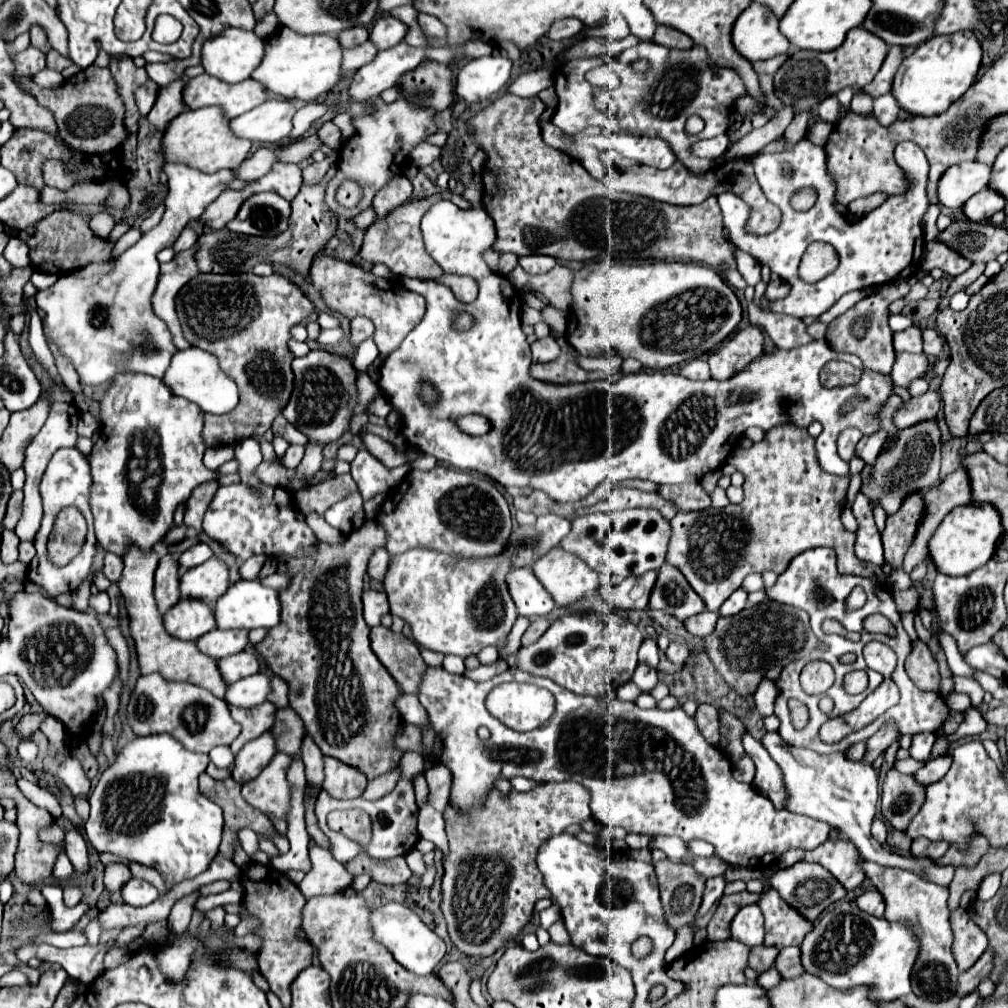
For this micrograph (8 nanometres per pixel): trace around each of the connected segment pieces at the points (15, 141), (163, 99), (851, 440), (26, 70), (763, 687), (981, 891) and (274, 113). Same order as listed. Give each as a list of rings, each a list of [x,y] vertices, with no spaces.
[[[35,129],[17,131],[1,151],[1,165],[13,171],[18,181],[25,181],[37,189],[45,186],[41,173],[47,159],[65,157],[63,147],[55,143],[47,133]]]
[[[181,79],[159,89],[159,101],[155,101],[155,109],[151,109],[151,113],[147,115],[147,121],[155,125],[161,133],[167,131],[169,123],[177,115],[187,111],[187,105],[183,101],[183,89],[185,89],[185,83]]]
[[[854,428],[846,429],[839,435],[837,451],[839,451],[839,457],[841,457],[845,463],[849,463],[853,457],[857,457],[855,447],[857,447],[857,443],[862,437],[863,434]]]
[[[29,45],[13,59],[13,63],[15,63],[14,82],[20,87],[20,75],[35,75],[39,69],[45,67],[45,53]]]
[[[765,677],[759,683],[759,687],[755,691],[755,705],[757,705],[757,709],[759,709],[759,713],[763,717],[767,717],[767,715],[771,715],[775,711],[775,701],[777,701],[779,693],[781,693],[781,689],[779,689],[777,681]]]
[[[989,873],[977,889],[977,901],[989,901],[999,887],[1001,887],[1001,873]]]
[[[269,99],[265,105],[259,105],[235,119],[231,119],[231,129],[243,139],[255,143],[279,145],[279,141],[289,139],[293,131],[295,107],[287,99]]]

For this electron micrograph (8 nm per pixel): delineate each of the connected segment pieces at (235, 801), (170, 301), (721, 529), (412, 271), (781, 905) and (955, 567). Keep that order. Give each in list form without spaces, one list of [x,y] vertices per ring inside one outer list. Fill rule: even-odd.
[[[207,773],[199,775],[199,789],[205,797],[209,797],[211,801],[215,801],[225,817],[227,817],[227,827],[223,835],[235,835],[235,831],[249,827],[255,833],[263,835],[263,833],[277,833],[271,825],[271,821],[253,805],[249,805],[243,795],[241,795],[241,785],[229,777],[223,781],[217,781],[213,777],[209,777]]]
[[[195,243],[191,249],[177,253],[169,263],[161,265],[159,283],[157,283],[155,297],[153,297],[155,313],[159,313],[159,317],[163,317],[163,321],[167,321],[167,327],[171,329],[173,341],[179,349],[189,349],[191,345],[185,339],[177,313],[175,313],[175,297],[177,297],[179,289],[183,285],[187,285],[187,281],[191,281],[193,277],[199,275],[199,267],[195,261],[197,251],[199,251],[199,245]]]
[[[785,423],[767,431],[765,439],[755,443],[751,449],[735,449],[727,463],[745,475],[743,491],[745,497],[737,505],[727,505],[725,509],[709,507],[703,511],[679,511],[671,519],[673,537],[667,553],[667,563],[671,561],[677,567],[689,585],[699,593],[709,611],[719,611],[723,601],[741,587],[743,579],[749,573],[773,571],[781,575],[793,557],[813,547],[833,547],[839,557],[839,573],[854,574],[874,578],[879,585],[884,585],[885,576],[881,567],[859,561],[855,557],[855,533],[847,533],[839,521],[839,515],[845,507],[845,493],[849,485],[849,477],[837,477],[825,473],[815,457],[815,439],[807,433],[807,429]]]
[[[443,191],[443,193],[435,193],[431,197],[419,199],[419,201],[409,201],[403,203],[399,209],[395,209],[395,213],[383,217],[383,221],[373,223],[367,231],[365,231],[365,241],[361,245],[361,259],[369,261],[371,265],[383,263],[385,267],[389,267],[391,273],[401,275],[401,277],[417,277],[417,279],[439,279],[443,275],[443,271],[439,269],[439,265],[435,261],[431,261],[431,257],[427,255],[425,247],[423,247],[423,237],[421,237],[421,229],[419,229],[419,221],[423,217],[423,213],[429,209],[431,203],[439,201],[439,199],[448,199],[461,209],[467,209],[467,201],[461,199],[461,195],[451,191]]]
[[[773,889],[761,897],[759,907],[765,917],[765,945],[775,945],[779,949],[801,945],[803,937],[813,929],[813,925],[803,921]]]
[[[971,501],[963,507],[955,507],[939,525],[929,541],[929,557],[945,575],[967,575],[973,569],[985,565],[993,553],[999,537],[1003,535],[1001,513],[991,503]]]

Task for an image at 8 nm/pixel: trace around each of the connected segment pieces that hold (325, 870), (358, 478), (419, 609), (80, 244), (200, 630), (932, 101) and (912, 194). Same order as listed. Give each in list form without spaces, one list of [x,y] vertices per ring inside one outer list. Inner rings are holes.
[[[317,845],[311,847],[309,859],[313,867],[299,883],[299,889],[303,891],[305,897],[331,895],[331,893],[337,893],[339,889],[345,889],[351,883],[353,877],[347,873],[343,865],[339,865],[333,859],[333,855],[327,849],[321,849]]]
[[[361,449],[351,461],[351,475],[359,487],[363,499],[371,499],[377,493],[387,493],[391,487],[399,485],[409,473],[409,465],[397,469],[385,469],[369,451]]]
[[[533,491],[529,497],[517,497],[517,509],[533,511],[541,517],[537,517],[533,525],[515,527],[507,547],[491,557],[457,557],[427,547],[415,547],[391,557],[385,581],[391,613],[397,615],[391,629],[401,631],[405,625],[403,621],[407,621],[413,629],[413,639],[421,647],[443,655],[453,653],[469,657],[477,655],[487,645],[497,645],[501,649],[515,623],[513,619],[517,619],[517,609],[505,581],[511,565],[531,567],[537,559],[555,549],[571,529],[571,521],[565,517],[571,517],[581,505],[581,501],[557,503],[543,491]]]
[[[55,211],[55,213],[47,215],[43,221],[39,221],[39,225],[35,225],[33,235],[19,233],[19,237],[29,245],[29,257],[31,257],[33,269],[43,271],[43,273],[53,273],[53,275],[67,275],[77,269],[87,267],[89,263],[111,261],[115,243],[111,243],[109,239],[103,239],[103,237],[97,237],[95,233],[91,235],[89,221],[91,221],[91,217],[83,215],[83,213]]]
[[[181,599],[163,615],[163,621],[173,637],[187,641],[197,641],[201,635],[217,629],[213,607],[199,599]]]
[[[959,31],[951,35],[935,35],[931,41],[925,41],[909,55],[893,81],[893,95],[899,101],[901,109],[911,115],[939,115],[947,107],[965,95],[965,91],[975,83],[983,59],[981,41],[973,31]]]
[[[801,139],[791,151],[771,153],[771,155],[757,155],[753,159],[755,175],[759,179],[759,185],[765,193],[765,197],[775,203],[781,213],[781,225],[769,235],[745,235],[743,225],[749,217],[749,207],[731,191],[721,193],[719,207],[723,211],[723,225],[729,231],[729,239],[733,245],[737,245],[741,251],[749,253],[757,261],[769,265],[773,273],[783,277],[791,285],[791,293],[781,301],[771,301],[769,309],[777,313],[787,313],[793,317],[805,317],[805,315],[821,315],[827,309],[831,309],[841,295],[847,291],[857,291],[865,287],[885,285],[891,281],[897,281],[903,271],[905,275],[915,275],[921,261],[921,237],[923,237],[923,217],[929,209],[927,199],[927,173],[929,173],[929,161],[925,153],[919,149],[919,145],[911,141],[903,141],[895,149],[895,161],[897,157],[903,157],[903,169],[907,177],[911,179],[911,187],[907,193],[889,197],[881,207],[873,209],[869,215],[861,217],[859,221],[847,221],[837,209],[835,203],[815,203],[811,211],[795,211],[789,205],[789,199],[793,195],[793,177],[797,181],[805,181],[805,139]],[[813,241],[827,241],[831,243],[839,253],[839,267],[835,273],[827,275],[825,279],[817,283],[803,283],[797,275],[799,261]]]

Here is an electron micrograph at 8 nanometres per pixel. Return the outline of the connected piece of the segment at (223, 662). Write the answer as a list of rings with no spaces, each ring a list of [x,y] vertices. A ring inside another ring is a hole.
[[[245,649],[231,657],[219,659],[219,667],[221,667],[223,679],[231,685],[243,677],[259,673],[259,655],[253,649]]]

